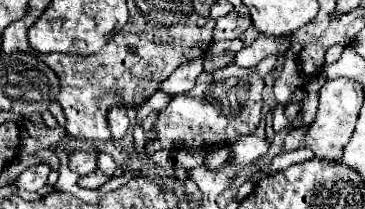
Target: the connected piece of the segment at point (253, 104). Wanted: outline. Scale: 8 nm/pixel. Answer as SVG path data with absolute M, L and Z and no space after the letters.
M230 63L212 73L200 73L190 91L174 95L152 131L164 149L204 149L214 151L224 145L236 143L242 135L252 135L260 121L264 79L254 67L238 67Z

